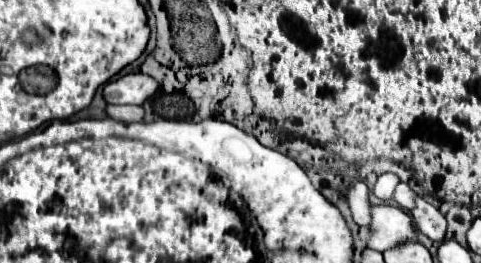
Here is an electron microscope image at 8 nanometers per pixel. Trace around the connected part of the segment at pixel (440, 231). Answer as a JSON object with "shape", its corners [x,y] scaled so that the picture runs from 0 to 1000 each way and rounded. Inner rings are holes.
{"shape":[[[863,741],[863,787],[854,795],[854,833],[867,878],[884,886],[896,916],[917,916],[925,901],[929,840],[909,787],[888,772],[879,749]]]}

